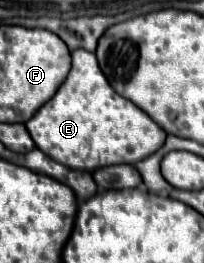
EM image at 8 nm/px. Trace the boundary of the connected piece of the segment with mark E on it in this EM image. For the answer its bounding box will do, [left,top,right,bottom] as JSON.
[25,50,167,172]

